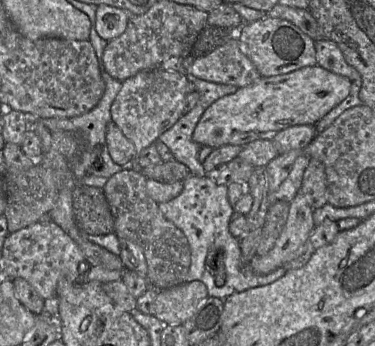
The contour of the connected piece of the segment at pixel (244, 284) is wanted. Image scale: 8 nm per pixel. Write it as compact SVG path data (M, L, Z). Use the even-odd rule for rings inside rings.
M190 175L182 182L182 192L174 199L158 206L164 217L178 227L188 240L191 264L185 282L201 281L207 287L208 296L225 301L234 293L268 285L285 275L288 270L282 266L269 274L259 275L249 265L243 264L240 239L229 232L229 222L234 208L229 202L226 185L218 185L209 176ZM213 259L220 259L221 266L214 267Z

